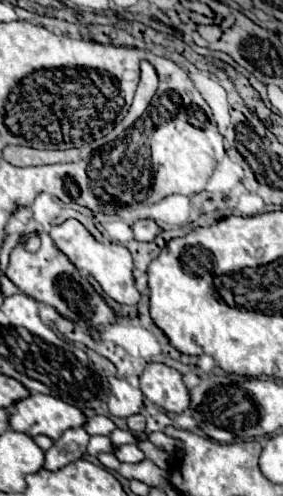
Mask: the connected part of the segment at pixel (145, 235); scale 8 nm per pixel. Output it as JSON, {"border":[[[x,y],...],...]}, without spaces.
{"border":[[[143,219],[143,221],[137,221],[133,227],[133,233],[135,233],[135,239],[139,241],[153,241],[159,233],[159,225],[151,219]]]}

